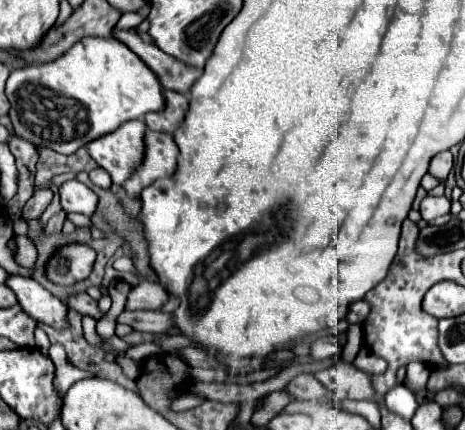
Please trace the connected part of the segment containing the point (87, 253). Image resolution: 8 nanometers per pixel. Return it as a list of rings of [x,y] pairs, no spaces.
[[[66,245],[48,263],[48,277],[60,285],[72,285],[90,275],[96,253],[88,245]]]

